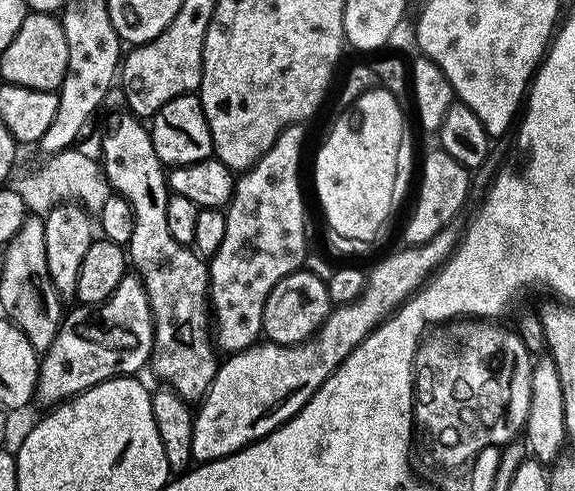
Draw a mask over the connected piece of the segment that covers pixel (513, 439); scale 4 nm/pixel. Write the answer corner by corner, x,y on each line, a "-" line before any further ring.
463,319
458,323
450,324
446,329
448,329
447,333
449,336
459,337
456,339
455,345
447,337
433,338
434,336
432,336
430,339
424,340
419,347
419,354
415,356
415,400
417,402
415,416
418,422
426,423
431,428
432,445
426,449
426,454
439,464
437,469
440,474
455,473
455,469
459,469
459,465
469,463
473,459
473,454
476,451
514,445
526,434
530,407
533,402
533,375
535,369
533,356
526,349
520,334
515,331
510,333
509,330
502,329
499,323
488,323
483,319

